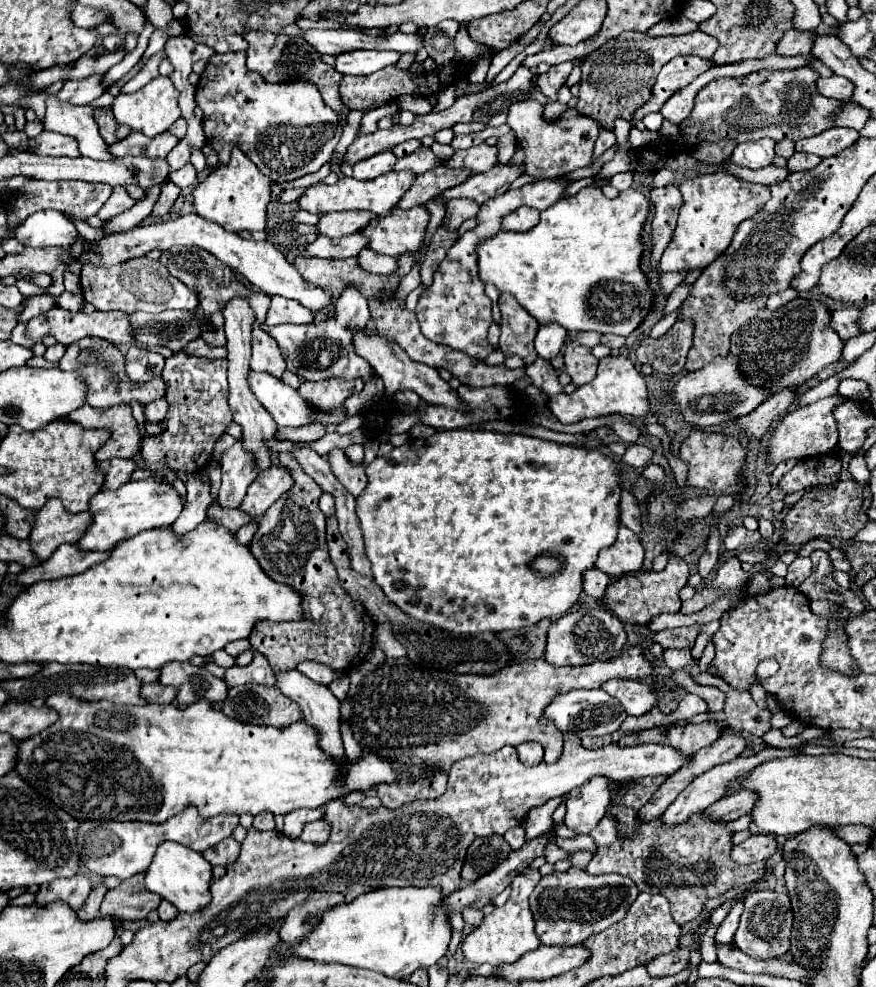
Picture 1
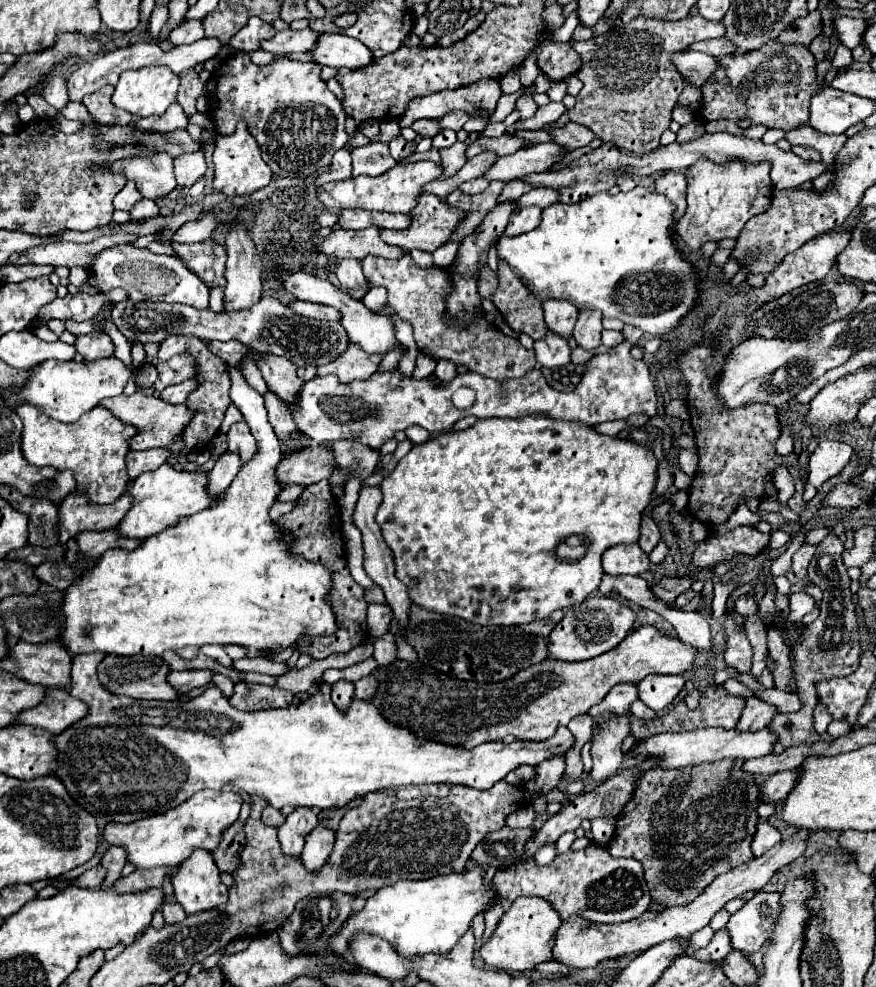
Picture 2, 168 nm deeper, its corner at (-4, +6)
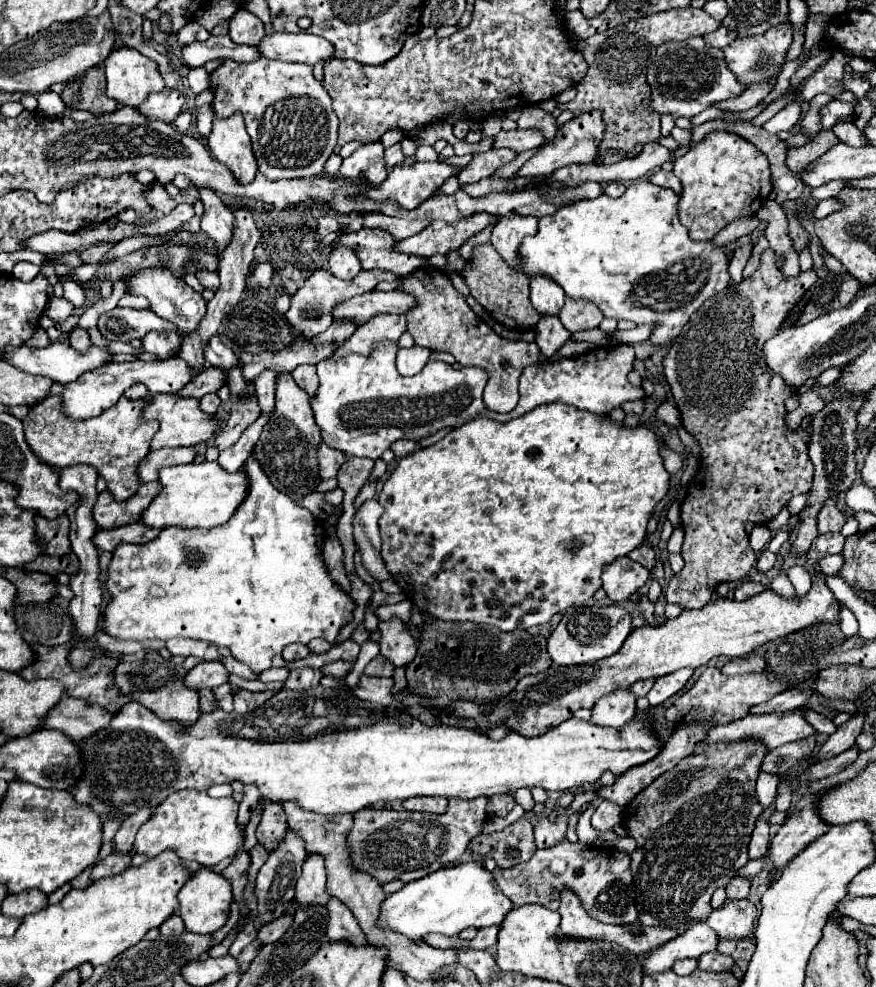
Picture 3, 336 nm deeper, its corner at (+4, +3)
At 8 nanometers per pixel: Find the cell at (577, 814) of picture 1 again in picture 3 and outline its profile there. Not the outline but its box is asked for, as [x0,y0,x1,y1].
[591,690,635,728]

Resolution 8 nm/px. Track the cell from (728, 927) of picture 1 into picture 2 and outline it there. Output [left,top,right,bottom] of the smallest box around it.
[693,929,733,961]

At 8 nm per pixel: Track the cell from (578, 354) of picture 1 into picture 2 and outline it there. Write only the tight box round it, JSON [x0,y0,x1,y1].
[573,311,601,351]

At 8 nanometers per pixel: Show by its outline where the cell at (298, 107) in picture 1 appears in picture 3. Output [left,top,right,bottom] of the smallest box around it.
[211,58,337,180]

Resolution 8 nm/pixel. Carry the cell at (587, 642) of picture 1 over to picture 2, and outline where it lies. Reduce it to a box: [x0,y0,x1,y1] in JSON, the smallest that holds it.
[549,597,635,661]

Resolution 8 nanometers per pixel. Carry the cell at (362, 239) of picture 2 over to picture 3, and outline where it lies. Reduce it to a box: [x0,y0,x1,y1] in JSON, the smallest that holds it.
[333,228,427,276]

